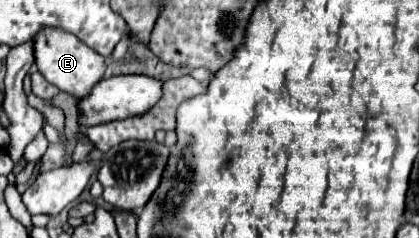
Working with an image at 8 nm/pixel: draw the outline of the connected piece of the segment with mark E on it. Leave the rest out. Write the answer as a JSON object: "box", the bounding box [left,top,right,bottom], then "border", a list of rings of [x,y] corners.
{"box":[33,27,107,99],"border":[[[47,27],[33,41],[35,41],[35,63],[39,67],[39,73],[61,91],[77,99],[83,99],[103,79],[107,69],[105,59],[93,49],[89,49],[85,43],[81,43],[75,35],[63,33],[61,29]]]}

